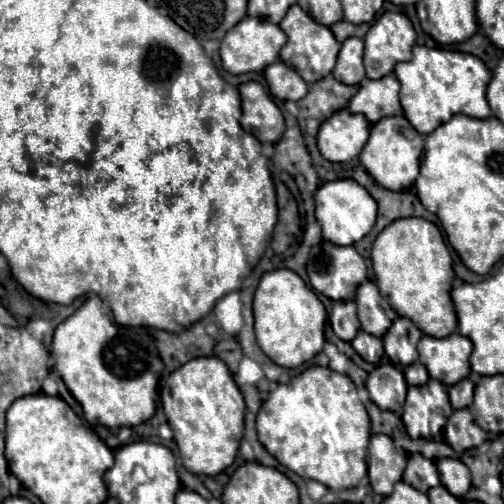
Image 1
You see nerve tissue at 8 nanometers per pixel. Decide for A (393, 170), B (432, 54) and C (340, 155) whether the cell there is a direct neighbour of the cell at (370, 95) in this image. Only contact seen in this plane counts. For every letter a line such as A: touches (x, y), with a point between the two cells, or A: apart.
A: touches (386, 117)
B: touches (399, 92)
C: touches (359, 113)

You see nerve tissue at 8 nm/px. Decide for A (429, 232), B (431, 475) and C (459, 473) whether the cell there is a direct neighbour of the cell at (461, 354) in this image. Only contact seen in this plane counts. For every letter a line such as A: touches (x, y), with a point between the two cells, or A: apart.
A: touches (437, 336)
B: apart
C: apart

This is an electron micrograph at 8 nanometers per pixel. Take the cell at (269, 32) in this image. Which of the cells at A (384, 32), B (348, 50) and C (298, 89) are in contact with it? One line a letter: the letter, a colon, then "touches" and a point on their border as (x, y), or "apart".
A: apart
B: apart
C: touches (269, 64)

